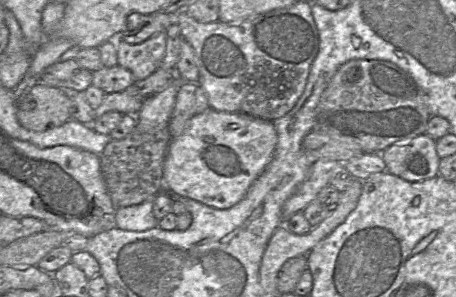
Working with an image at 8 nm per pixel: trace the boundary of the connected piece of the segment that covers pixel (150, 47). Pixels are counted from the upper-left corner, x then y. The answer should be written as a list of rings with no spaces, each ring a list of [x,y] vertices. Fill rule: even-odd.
[[[160,32],[138,44],[118,41],[118,65],[130,70],[135,81],[143,80],[160,67],[165,55],[166,42],[166,32]]]

